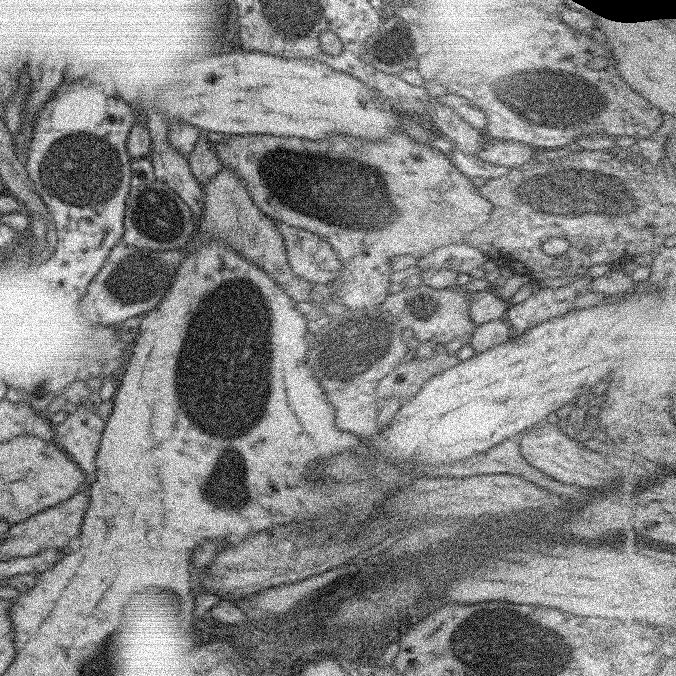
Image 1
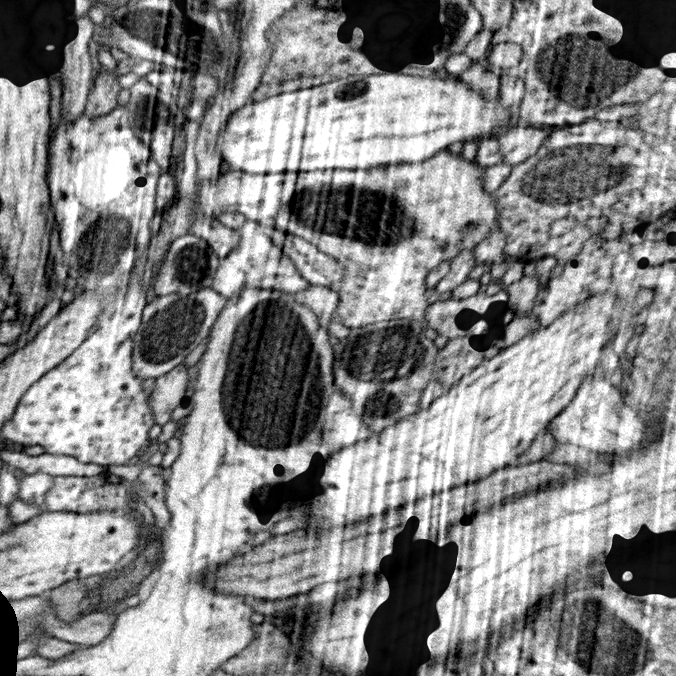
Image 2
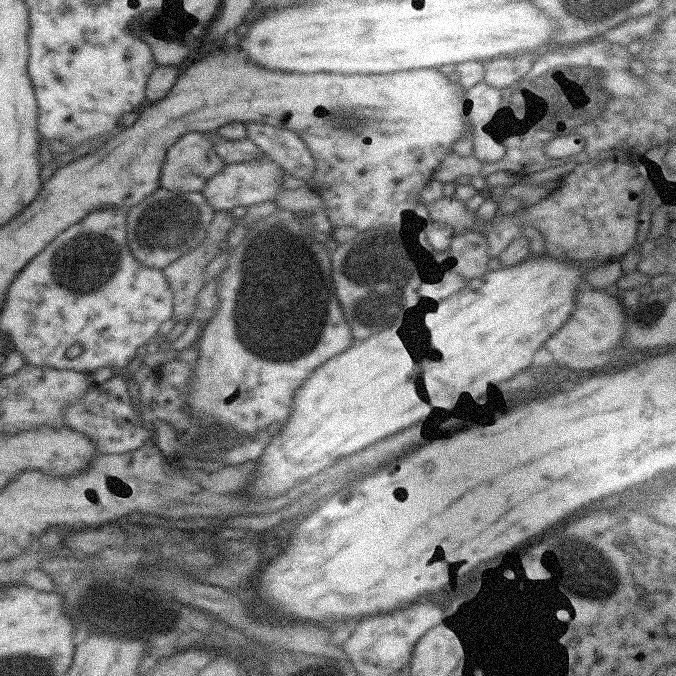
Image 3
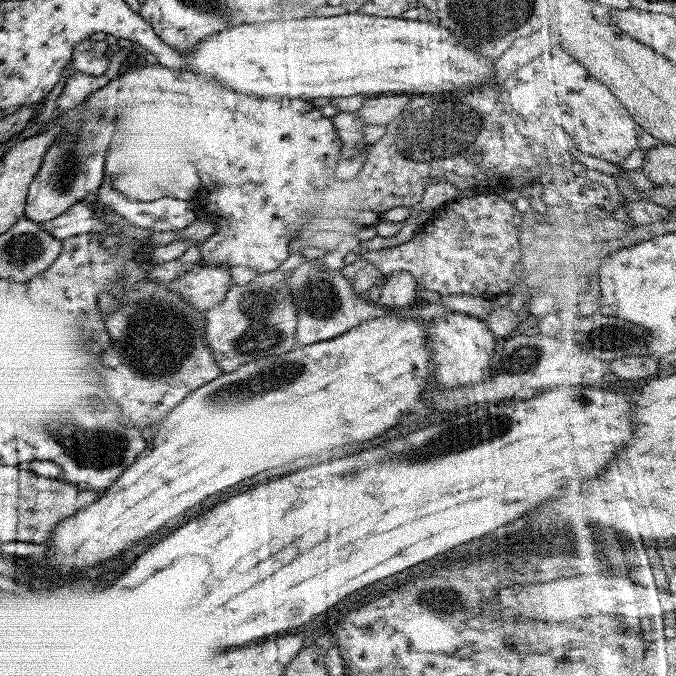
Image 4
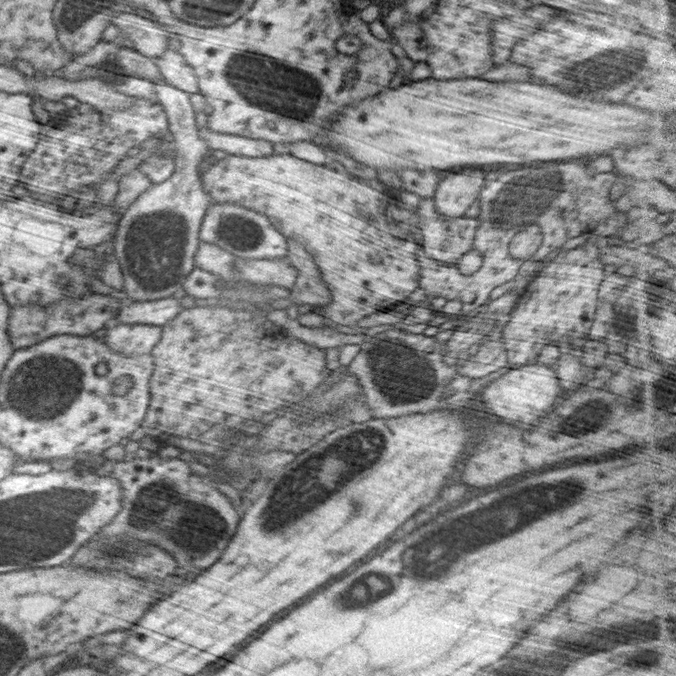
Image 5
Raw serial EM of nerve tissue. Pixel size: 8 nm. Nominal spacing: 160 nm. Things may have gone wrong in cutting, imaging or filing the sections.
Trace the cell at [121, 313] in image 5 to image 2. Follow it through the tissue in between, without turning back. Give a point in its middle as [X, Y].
[255, 262]

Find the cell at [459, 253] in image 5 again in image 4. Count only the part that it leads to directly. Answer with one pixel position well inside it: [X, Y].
[353, 156]

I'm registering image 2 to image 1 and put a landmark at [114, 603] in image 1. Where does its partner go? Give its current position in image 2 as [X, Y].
[187, 629]

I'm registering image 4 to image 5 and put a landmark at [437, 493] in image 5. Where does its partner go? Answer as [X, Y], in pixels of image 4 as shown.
[368, 423]

